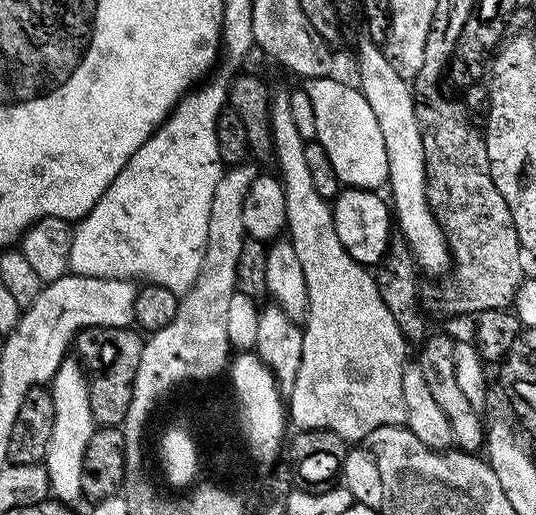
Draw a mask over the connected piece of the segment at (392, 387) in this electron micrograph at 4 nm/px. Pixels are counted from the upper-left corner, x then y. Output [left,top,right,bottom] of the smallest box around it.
[270,91,408,442]

